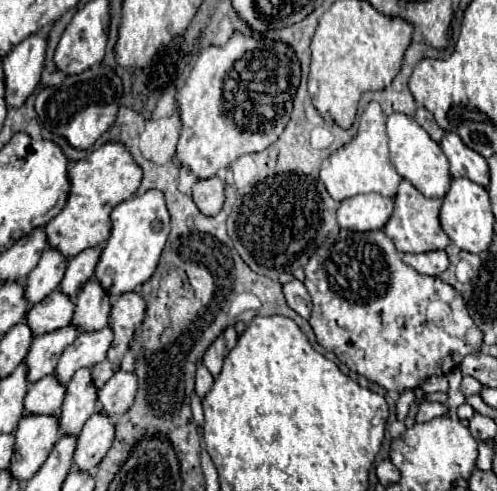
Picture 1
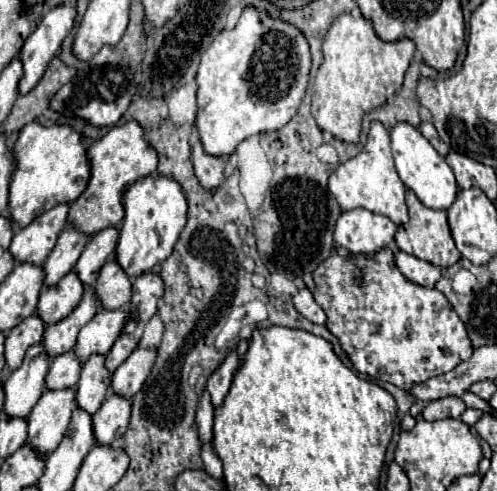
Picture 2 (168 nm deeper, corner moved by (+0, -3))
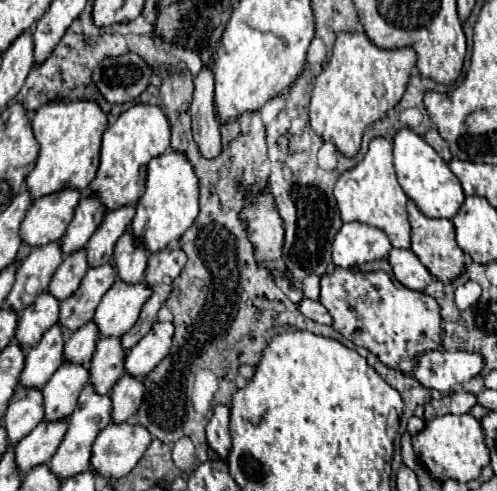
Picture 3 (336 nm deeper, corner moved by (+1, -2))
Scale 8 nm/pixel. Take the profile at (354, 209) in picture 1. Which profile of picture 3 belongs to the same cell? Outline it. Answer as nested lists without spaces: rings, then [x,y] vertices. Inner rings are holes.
[[[344,223],[332,245],[332,261],[350,269],[370,261],[386,259],[392,245],[384,231],[364,223]]]

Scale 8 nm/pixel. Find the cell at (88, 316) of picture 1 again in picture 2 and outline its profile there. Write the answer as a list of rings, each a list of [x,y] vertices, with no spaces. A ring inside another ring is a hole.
[[[109,260],[101,268],[97,284],[95,284],[95,292],[97,292],[97,300],[103,308],[117,310],[117,308],[129,304],[129,300],[131,300],[131,282],[115,260]]]

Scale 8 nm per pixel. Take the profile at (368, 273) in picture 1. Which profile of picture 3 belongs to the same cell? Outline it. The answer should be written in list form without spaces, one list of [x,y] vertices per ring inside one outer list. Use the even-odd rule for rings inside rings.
[[[386,261],[366,263],[354,269],[336,267],[332,275],[322,275],[320,303],[330,311],[334,329],[356,347],[366,347],[388,367],[412,375],[416,355],[434,351],[442,345],[440,307],[436,299],[422,291],[404,287],[390,271]]]

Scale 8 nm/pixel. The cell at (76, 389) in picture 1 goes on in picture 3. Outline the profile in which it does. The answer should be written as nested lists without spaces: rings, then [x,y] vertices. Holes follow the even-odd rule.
[[[102,337],[90,361],[90,383],[100,395],[108,395],[116,381],[124,375],[126,351],[120,337]]]

